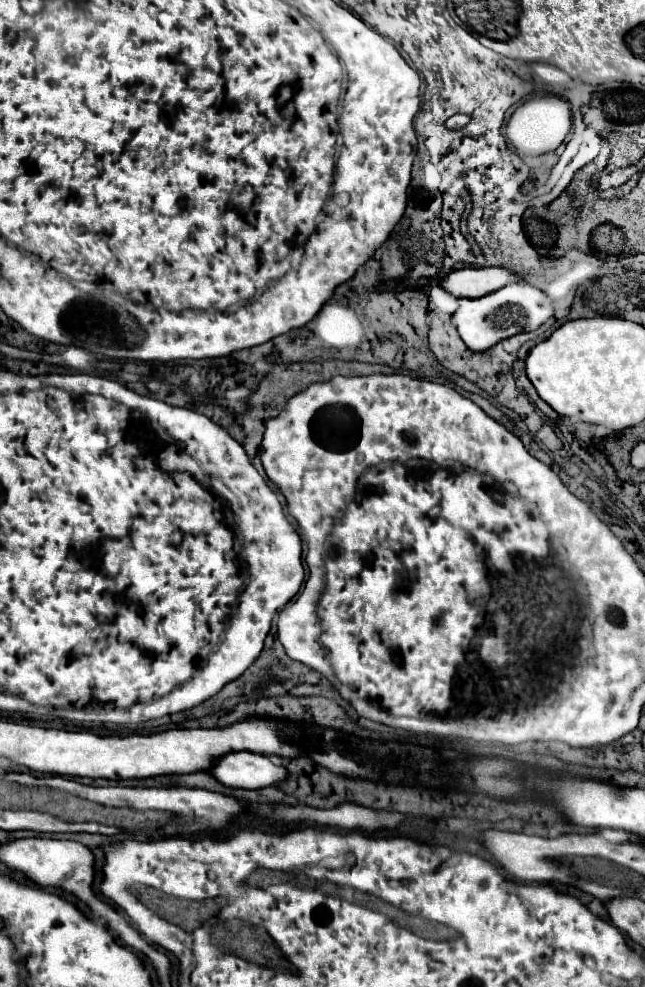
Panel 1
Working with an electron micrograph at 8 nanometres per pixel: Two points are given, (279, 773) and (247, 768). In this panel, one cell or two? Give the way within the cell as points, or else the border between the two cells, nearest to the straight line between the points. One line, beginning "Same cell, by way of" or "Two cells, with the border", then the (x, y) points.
Same cell, by way of (263, 774)

